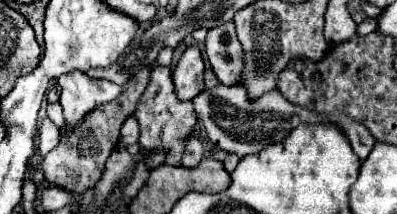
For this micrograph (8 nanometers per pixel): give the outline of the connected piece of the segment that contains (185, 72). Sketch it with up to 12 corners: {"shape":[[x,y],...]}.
{"shape":[[187,47],[171,75],[181,101],[203,91],[201,51]]}

